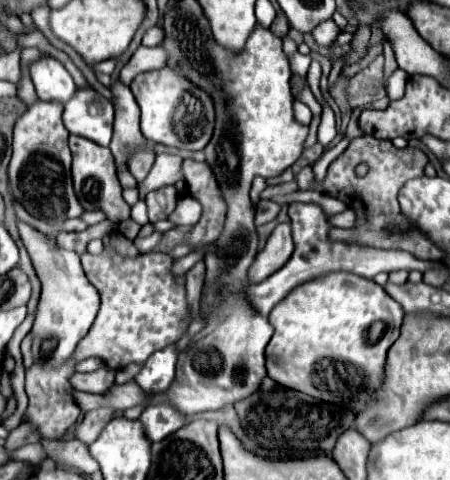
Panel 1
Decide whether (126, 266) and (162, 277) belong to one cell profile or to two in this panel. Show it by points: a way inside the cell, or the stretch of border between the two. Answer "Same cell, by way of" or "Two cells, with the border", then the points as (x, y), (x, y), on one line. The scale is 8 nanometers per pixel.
Same cell, by way of (139, 259), (155, 266)

